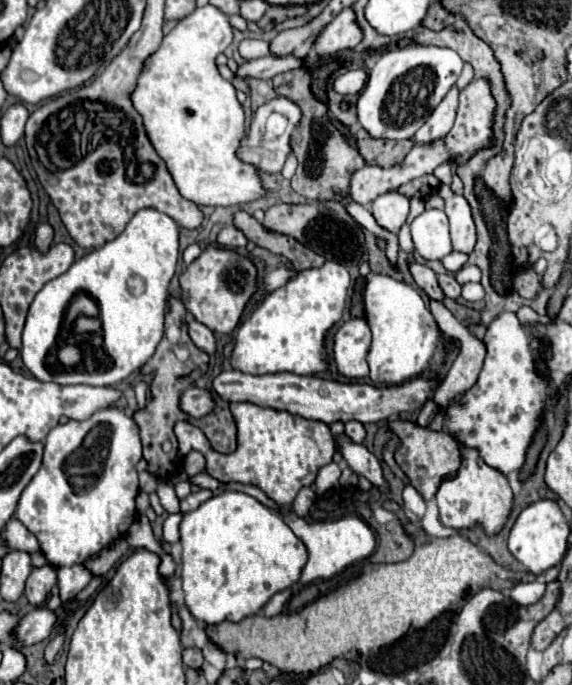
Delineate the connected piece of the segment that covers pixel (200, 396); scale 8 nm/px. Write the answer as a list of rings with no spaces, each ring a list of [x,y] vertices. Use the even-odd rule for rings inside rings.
[[[192,386],[182,394],[180,408],[194,418],[202,418],[216,408],[216,400],[214,400],[214,394],[210,394],[210,388]]]

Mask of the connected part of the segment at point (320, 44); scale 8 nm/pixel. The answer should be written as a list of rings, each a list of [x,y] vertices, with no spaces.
[[[346,8],[322,30],[314,48],[320,56],[328,56],[346,48],[354,48],[362,40],[362,36],[364,32],[356,20],[354,8]]]

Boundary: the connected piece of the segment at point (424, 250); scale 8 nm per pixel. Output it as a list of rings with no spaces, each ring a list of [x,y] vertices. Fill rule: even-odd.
[[[424,210],[412,222],[412,240],[424,260],[442,260],[452,252],[448,218],[444,210]]]

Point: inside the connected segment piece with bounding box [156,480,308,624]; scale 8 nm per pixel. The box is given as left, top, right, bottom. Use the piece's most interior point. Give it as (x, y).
(236, 554)

